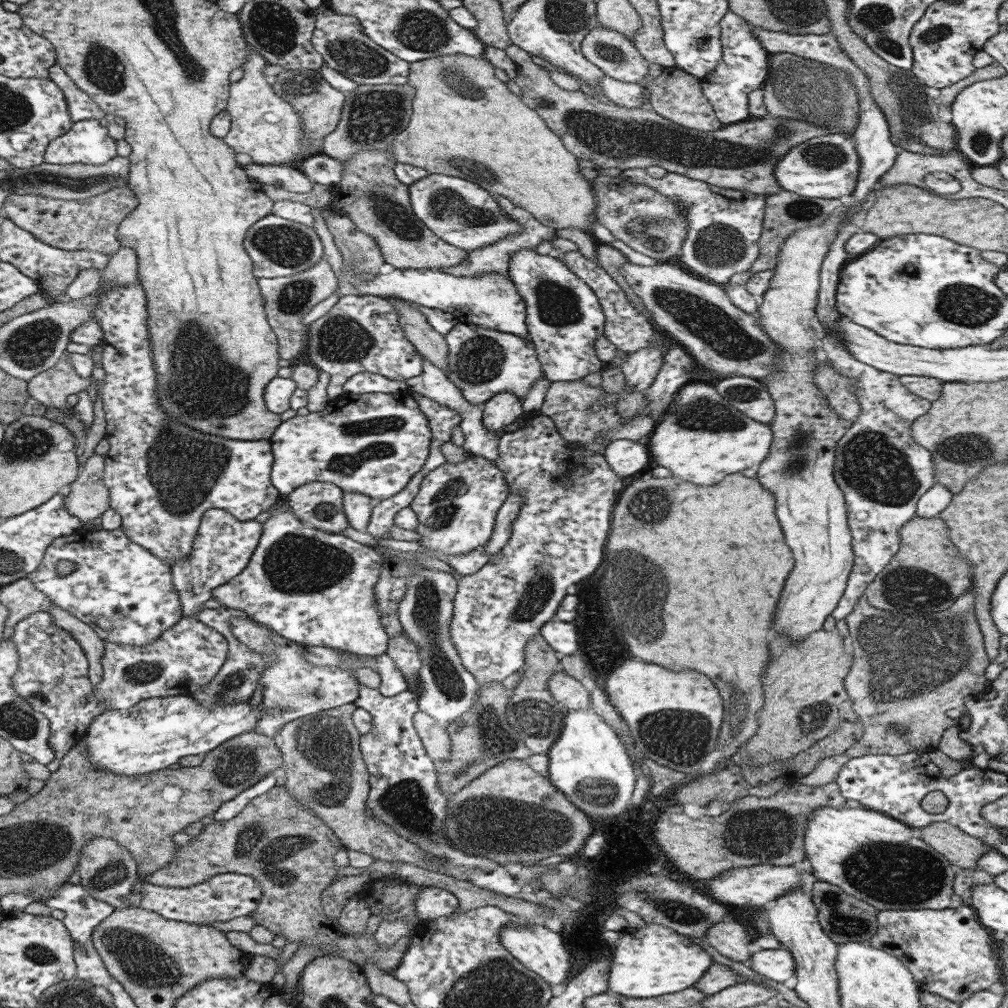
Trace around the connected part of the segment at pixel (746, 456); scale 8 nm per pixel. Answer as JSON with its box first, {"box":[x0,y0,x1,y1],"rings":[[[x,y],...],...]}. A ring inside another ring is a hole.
{"box":[646,381,772,486],"rings":[[[692,381],[680,389],[672,406],[655,425],[646,445],[651,461],[668,468],[672,476],[708,486],[720,482],[726,474],[742,472],[764,462],[772,439],[769,425],[760,424],[730,406],[730,402],[718,394],[714,383]]]}

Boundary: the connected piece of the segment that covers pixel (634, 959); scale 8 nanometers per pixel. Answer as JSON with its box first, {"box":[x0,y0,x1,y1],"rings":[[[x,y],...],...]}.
{"box":[608,923,714,998],"rings":[[[648,923],[646,927],[636,928],[635,933],[621,933],[613,948],[608,990],[630,998],[654,998],[680,992],[692,987],[714,964],[706,950],[688,941],[684,935],[658,924]]]}

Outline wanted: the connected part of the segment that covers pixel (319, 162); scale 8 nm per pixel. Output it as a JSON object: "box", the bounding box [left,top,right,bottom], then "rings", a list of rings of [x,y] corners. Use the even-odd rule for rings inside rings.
{"box":[301,152,343,185],"rings":[[[321,152],[307,158],[301,171],[314,183],[333,185],[342,180],[343,163]]]}

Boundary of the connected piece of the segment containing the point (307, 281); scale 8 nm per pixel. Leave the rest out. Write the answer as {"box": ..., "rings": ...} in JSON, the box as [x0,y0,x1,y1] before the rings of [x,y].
{"box":[257,256,339,361],"rings":[[[327,256],[320,259],[314,266],[291,274],[290,276],[276,278],[258,278],[257,283],[264,299],[264,308],[268,325],[275,332],[278,338],[279,358],[291,361],[300,356],[308,346],[308,326],[302,324],[303,318],[323,300],[339,288],[338,279],[327,261]]]}

